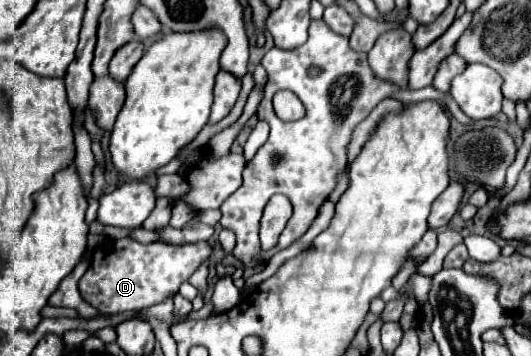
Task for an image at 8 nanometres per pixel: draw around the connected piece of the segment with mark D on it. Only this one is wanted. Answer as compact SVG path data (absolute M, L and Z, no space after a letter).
M118 239L96 249L92 263L78 283L80 295L86 303L96 307L104 315L116 315L124 311L148 309L178 293L180 285L212 257L210 241L168 245L168 243L138 243L134 239Z

